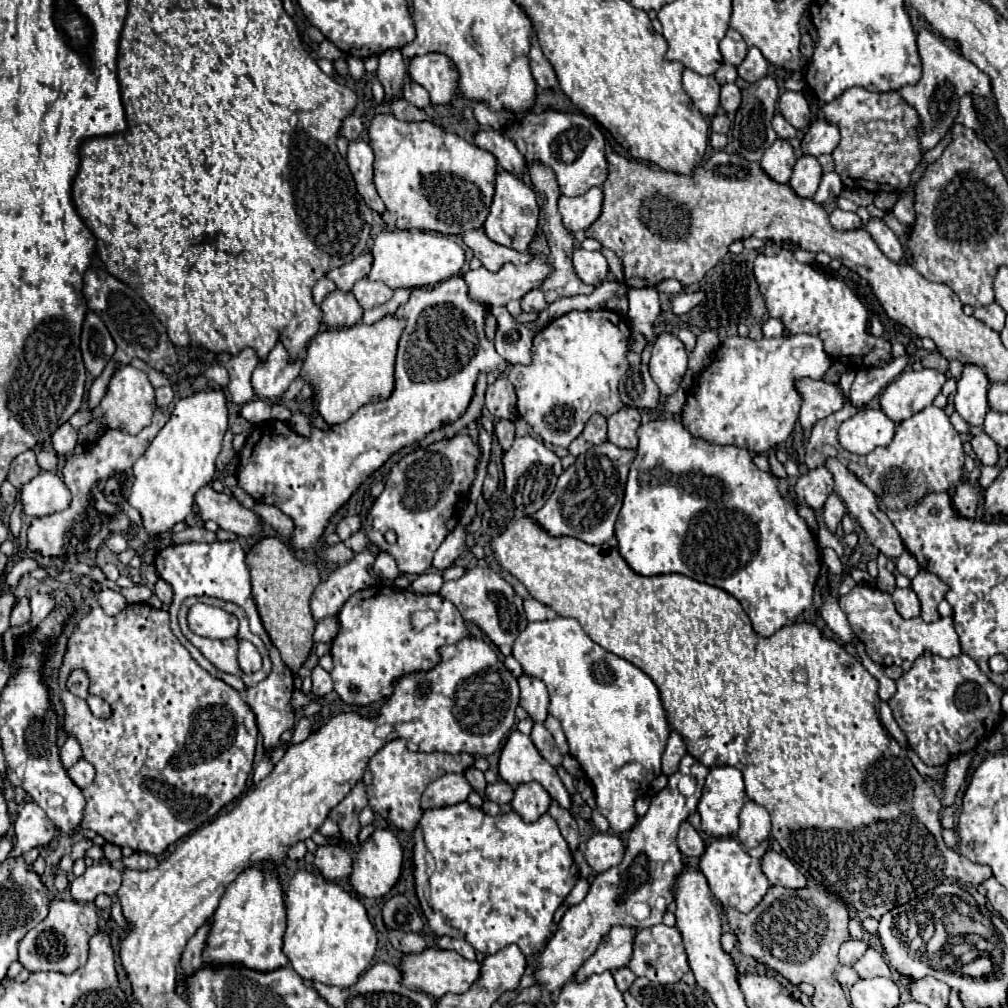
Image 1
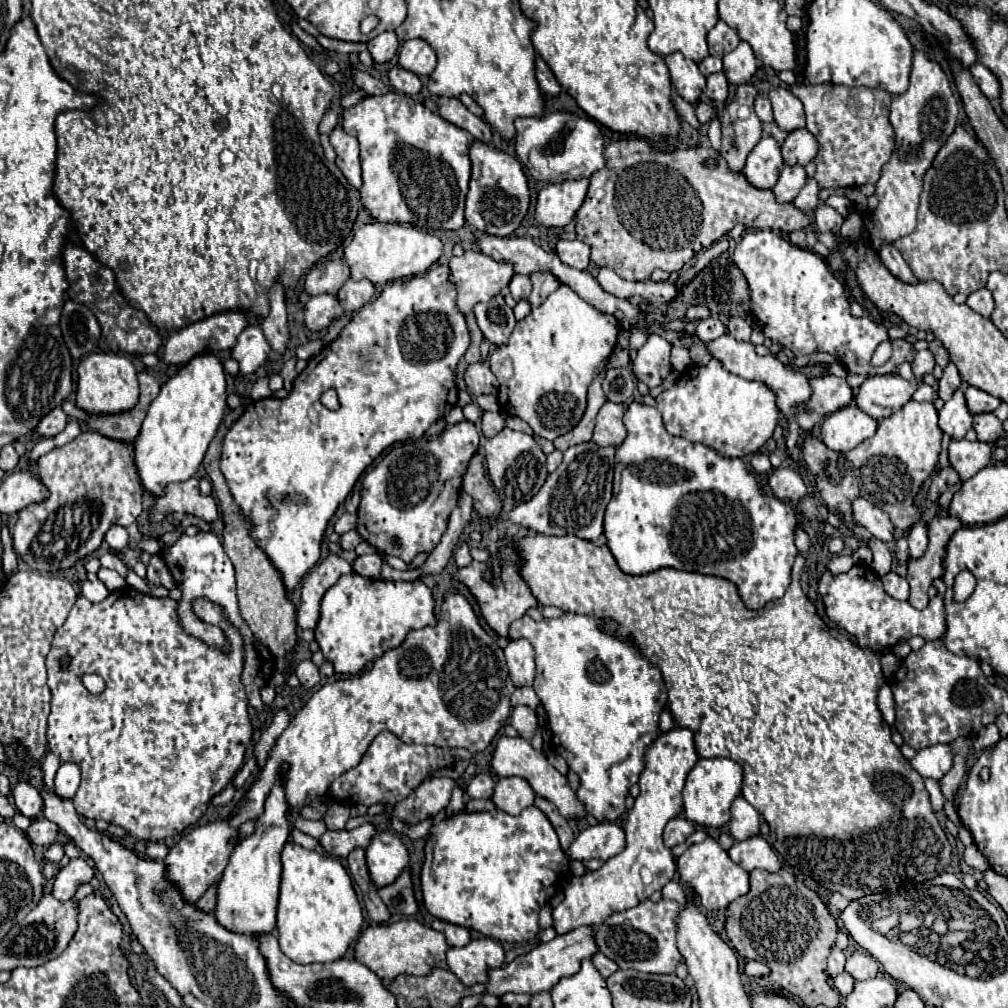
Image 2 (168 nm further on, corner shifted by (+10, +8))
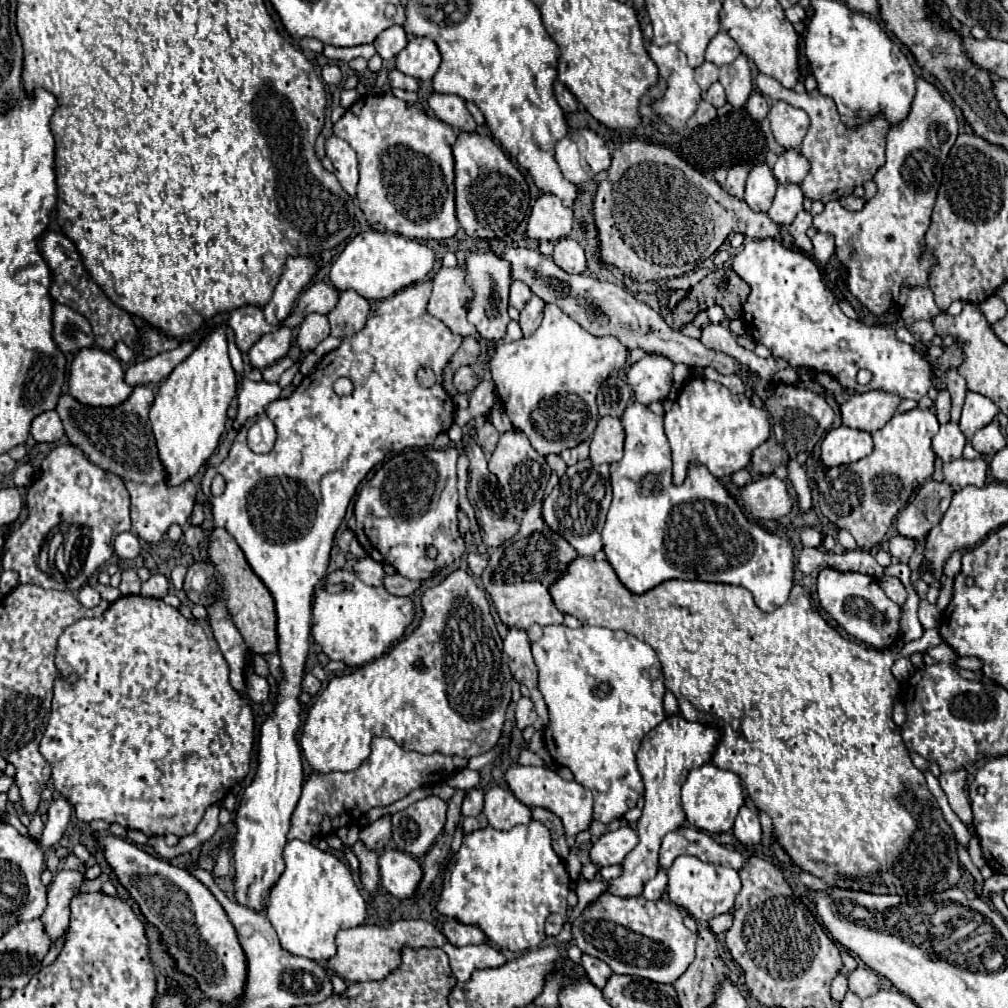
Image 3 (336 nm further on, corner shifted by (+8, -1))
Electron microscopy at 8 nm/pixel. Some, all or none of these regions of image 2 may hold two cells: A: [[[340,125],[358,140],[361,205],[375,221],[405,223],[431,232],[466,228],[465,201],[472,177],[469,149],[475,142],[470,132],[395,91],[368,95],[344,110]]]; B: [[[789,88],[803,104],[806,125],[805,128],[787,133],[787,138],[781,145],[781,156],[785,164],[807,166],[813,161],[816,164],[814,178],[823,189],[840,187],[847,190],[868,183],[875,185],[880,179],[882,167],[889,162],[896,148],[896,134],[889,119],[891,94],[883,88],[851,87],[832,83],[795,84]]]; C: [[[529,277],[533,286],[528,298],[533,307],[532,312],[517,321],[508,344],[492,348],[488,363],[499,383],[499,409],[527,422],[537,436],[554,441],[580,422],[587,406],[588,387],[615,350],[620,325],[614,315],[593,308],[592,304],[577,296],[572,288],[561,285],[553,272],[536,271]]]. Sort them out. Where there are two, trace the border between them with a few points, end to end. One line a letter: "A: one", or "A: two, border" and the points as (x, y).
A: one
B: two, border (805, 128), (817, 140), (818, 147), (813, 160)
C: two, border (560, 284), (547, 296), (533, 308)

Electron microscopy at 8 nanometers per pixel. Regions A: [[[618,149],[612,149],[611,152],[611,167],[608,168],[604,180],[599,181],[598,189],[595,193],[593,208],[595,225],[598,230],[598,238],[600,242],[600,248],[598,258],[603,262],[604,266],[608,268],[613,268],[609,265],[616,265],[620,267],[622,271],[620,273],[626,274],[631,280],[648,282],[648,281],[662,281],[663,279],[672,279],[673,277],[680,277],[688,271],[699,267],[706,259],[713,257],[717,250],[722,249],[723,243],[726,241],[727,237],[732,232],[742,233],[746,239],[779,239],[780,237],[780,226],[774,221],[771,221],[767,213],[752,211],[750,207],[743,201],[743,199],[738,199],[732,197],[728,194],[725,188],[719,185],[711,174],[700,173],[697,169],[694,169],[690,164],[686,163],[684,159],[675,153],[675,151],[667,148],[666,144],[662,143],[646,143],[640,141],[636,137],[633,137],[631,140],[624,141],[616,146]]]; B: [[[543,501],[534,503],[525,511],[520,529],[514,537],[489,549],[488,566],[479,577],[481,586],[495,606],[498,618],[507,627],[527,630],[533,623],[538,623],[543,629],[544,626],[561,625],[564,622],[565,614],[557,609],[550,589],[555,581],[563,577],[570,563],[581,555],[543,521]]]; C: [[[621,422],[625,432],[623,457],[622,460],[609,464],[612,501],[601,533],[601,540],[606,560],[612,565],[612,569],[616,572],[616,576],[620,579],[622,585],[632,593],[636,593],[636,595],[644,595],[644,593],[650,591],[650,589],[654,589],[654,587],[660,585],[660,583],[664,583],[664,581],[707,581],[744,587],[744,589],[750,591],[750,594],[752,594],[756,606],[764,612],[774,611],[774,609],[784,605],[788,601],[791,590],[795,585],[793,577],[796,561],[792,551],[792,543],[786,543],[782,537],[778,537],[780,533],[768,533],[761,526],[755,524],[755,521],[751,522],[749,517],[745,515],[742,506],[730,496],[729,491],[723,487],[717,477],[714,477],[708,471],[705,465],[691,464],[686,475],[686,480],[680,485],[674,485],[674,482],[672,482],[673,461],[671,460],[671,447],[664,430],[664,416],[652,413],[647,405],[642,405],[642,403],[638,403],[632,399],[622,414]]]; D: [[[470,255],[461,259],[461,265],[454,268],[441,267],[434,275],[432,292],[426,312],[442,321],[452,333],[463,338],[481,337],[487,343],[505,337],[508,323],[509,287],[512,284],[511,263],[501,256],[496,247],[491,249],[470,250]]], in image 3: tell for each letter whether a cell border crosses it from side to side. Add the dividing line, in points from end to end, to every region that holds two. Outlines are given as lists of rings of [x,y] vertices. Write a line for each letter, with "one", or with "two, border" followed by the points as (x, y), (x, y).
A: one
B: one
C: one
D: two, border (461, 263), (465, 270), (464, 281), (472, 291), (466, 306), (466, 320), (479, 336)

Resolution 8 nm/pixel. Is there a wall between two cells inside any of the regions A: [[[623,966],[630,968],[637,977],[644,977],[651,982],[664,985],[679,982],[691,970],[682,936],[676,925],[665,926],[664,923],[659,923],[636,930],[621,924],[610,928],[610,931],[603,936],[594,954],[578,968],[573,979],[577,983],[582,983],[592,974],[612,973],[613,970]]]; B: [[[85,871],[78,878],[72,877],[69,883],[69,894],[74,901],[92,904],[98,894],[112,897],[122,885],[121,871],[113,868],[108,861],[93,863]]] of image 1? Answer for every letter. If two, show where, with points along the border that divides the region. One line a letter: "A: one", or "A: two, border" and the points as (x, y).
A: two, border (637, 930), (631, 939), (631, 952), (627, 965)
B: one

